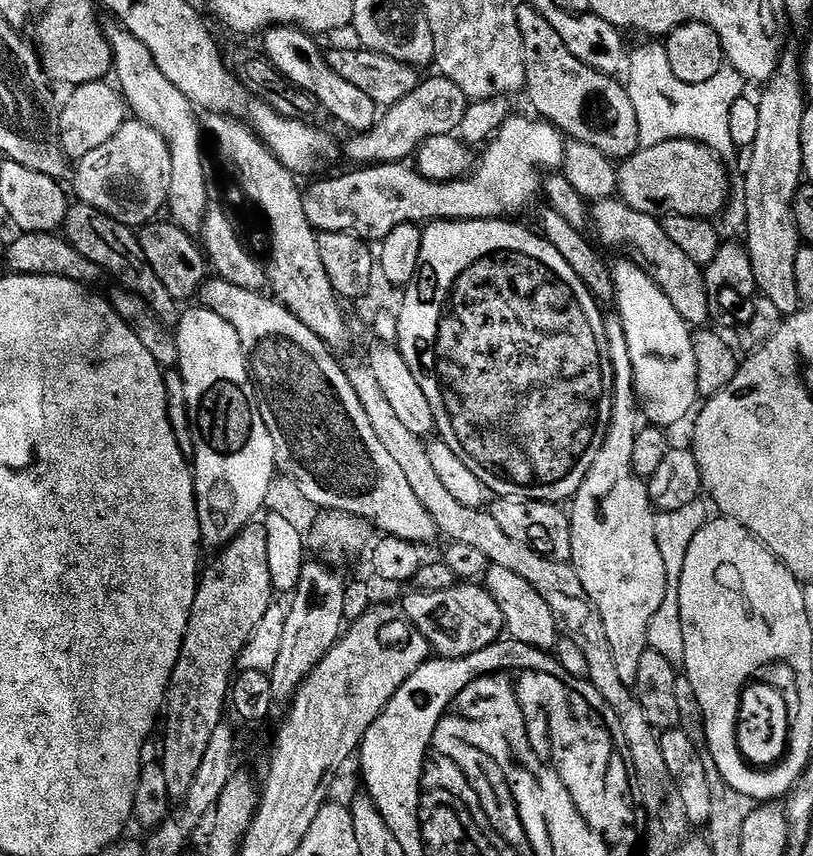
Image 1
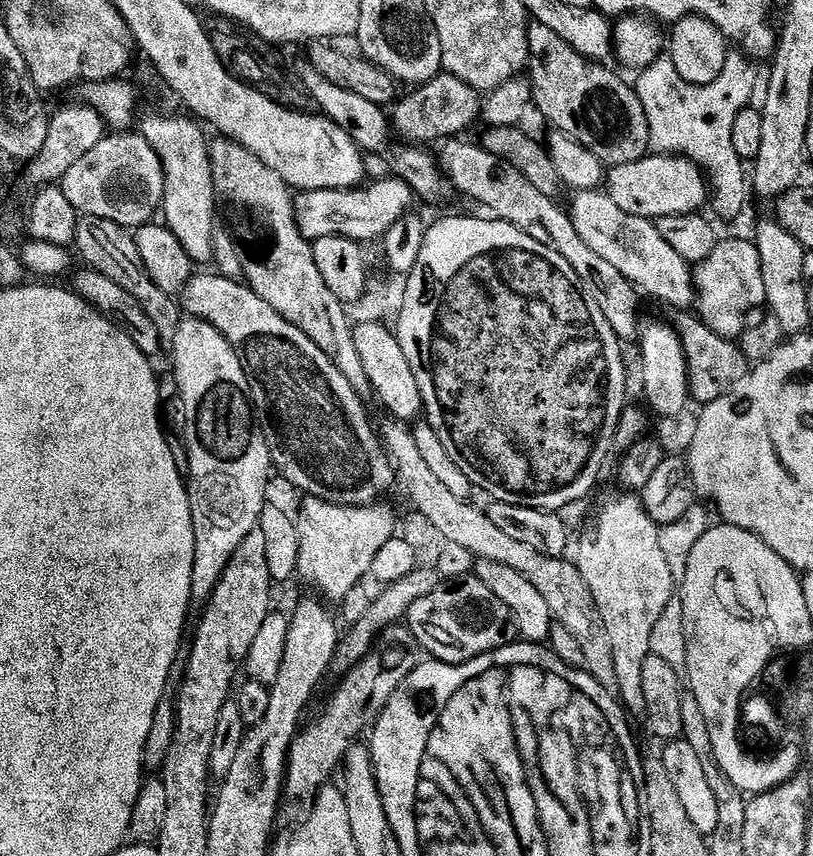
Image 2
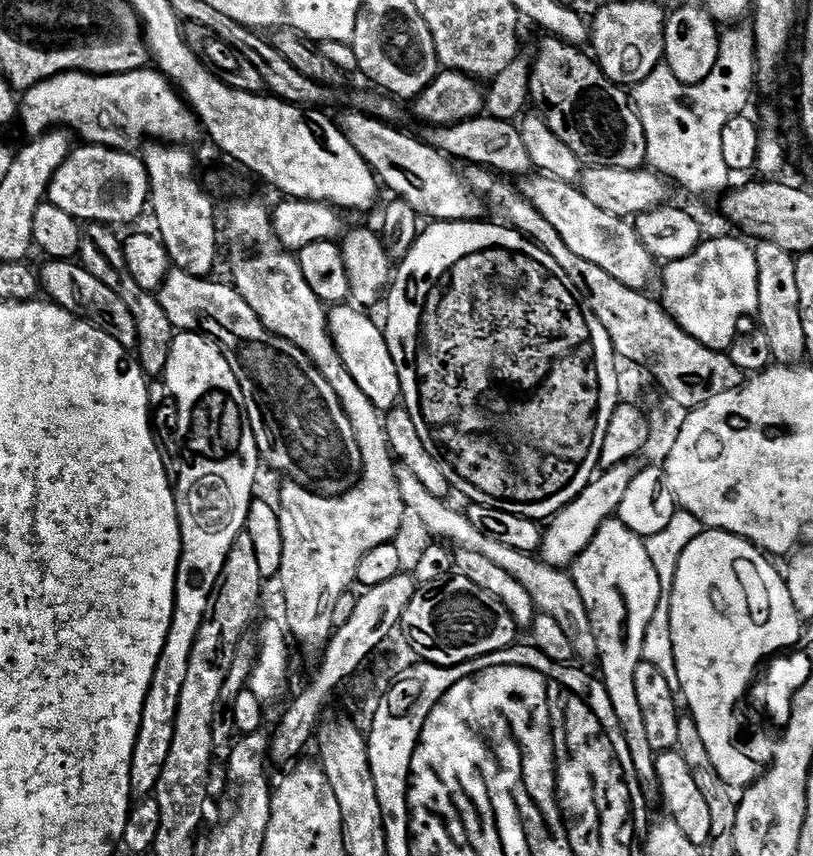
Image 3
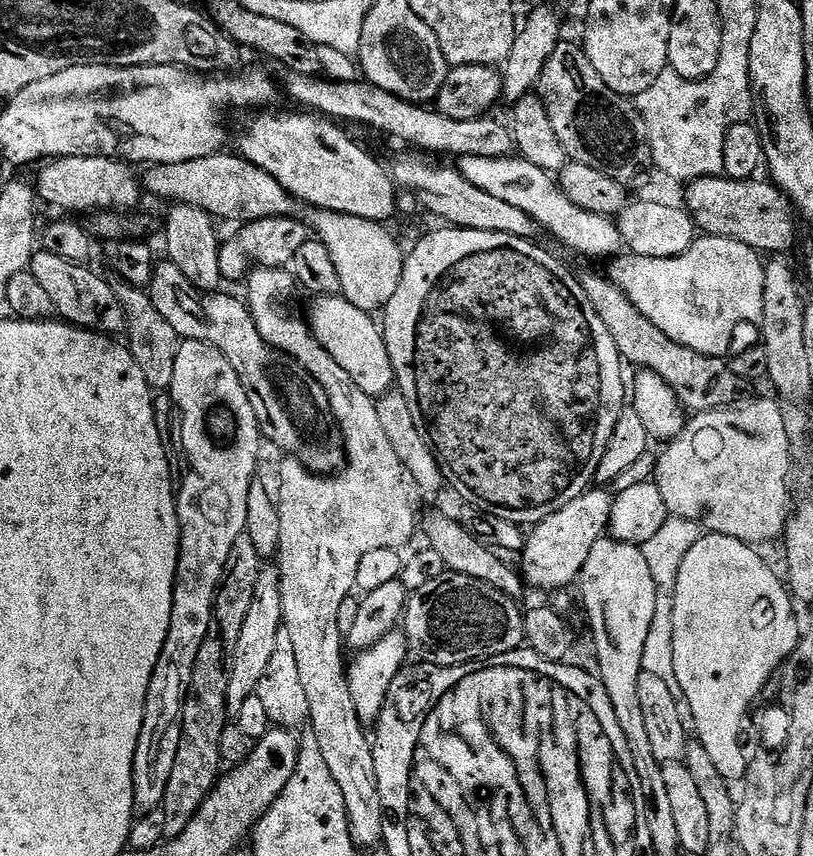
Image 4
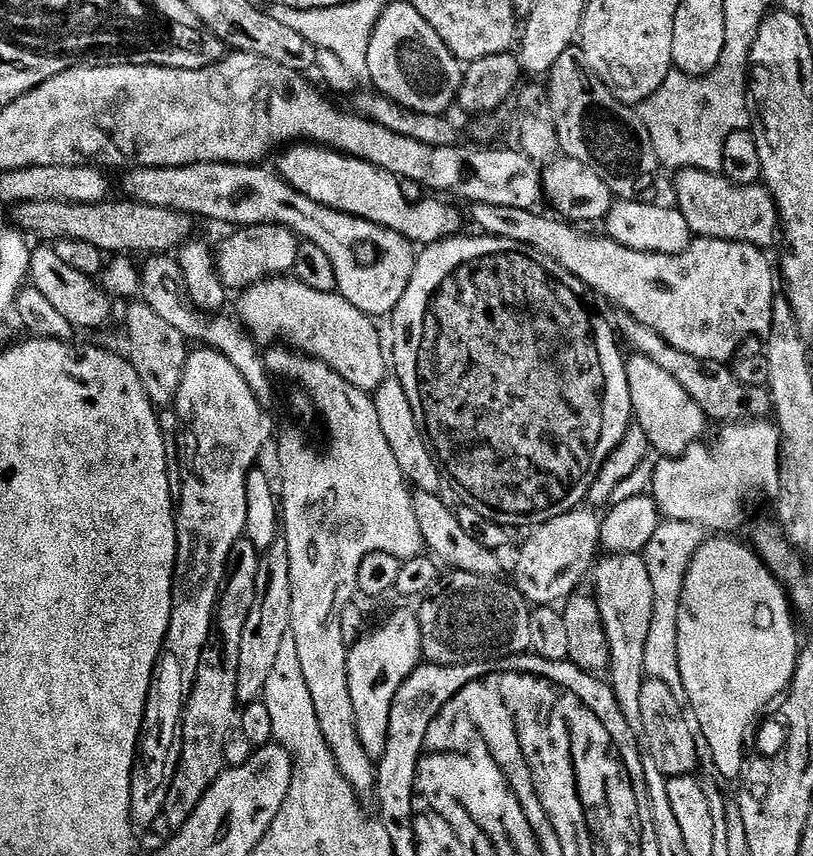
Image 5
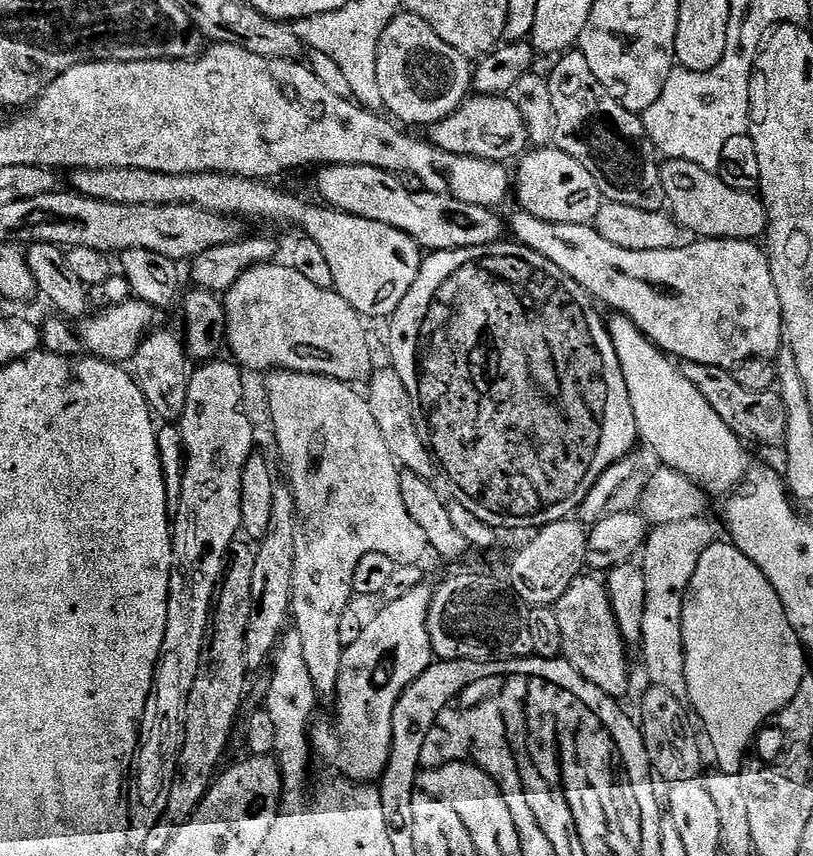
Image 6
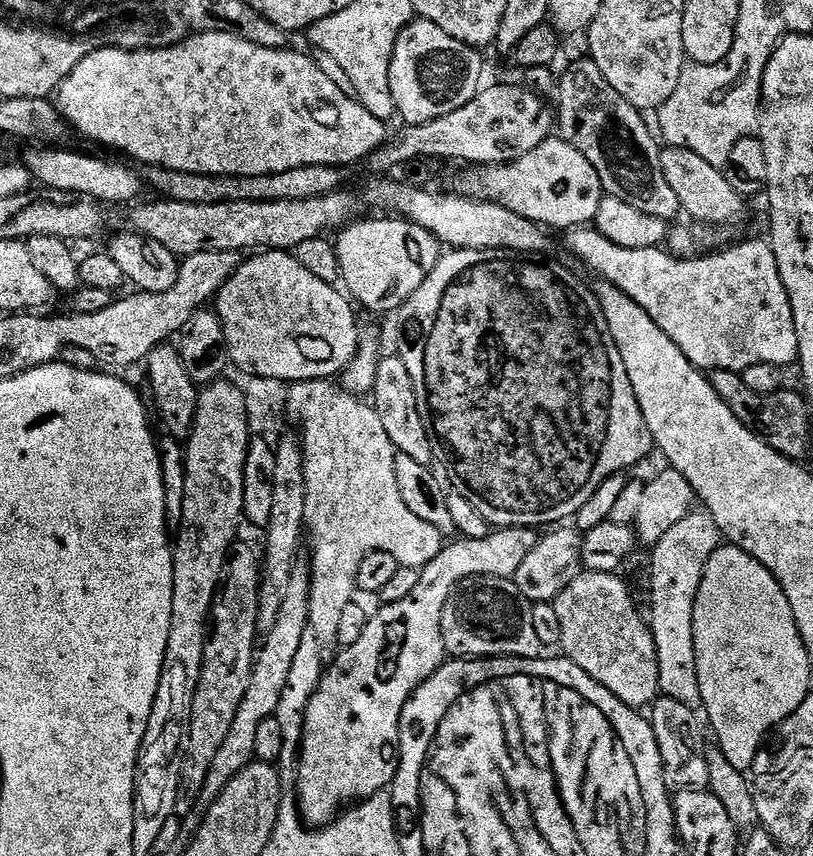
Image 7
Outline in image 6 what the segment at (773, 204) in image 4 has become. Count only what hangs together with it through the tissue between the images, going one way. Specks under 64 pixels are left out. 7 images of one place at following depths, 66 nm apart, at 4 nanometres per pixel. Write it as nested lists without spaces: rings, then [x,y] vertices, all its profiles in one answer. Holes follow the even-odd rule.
[[[665,159],[658,168],[658,184],[664,187],[668,195],[668,204],[671,215],[681,229],[689,228],[693,237],[704,238],[708,232],[712,232],[709,240],[751,240],[759,241],[768,230],[768,210],[764,207],[763,199],[755,191],[743,192],[737,188],[726,186],[722,178],[712,170],[698,166],[689,160]]]

